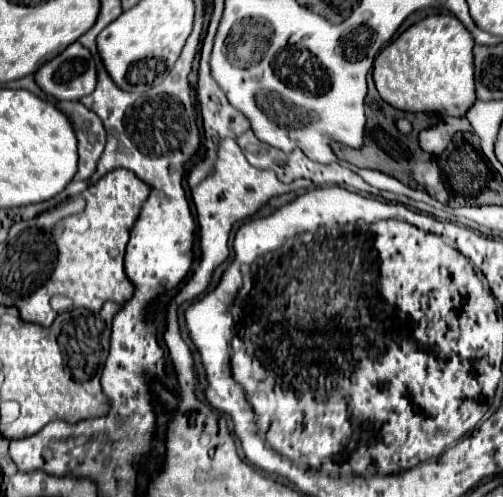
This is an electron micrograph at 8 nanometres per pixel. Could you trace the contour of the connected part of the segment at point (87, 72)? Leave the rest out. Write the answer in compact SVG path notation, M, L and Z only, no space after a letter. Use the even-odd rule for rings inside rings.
M79 41L71 43L63 53L37 69L35 83L57 101L79 101L93 93L97 73L89 49Z

